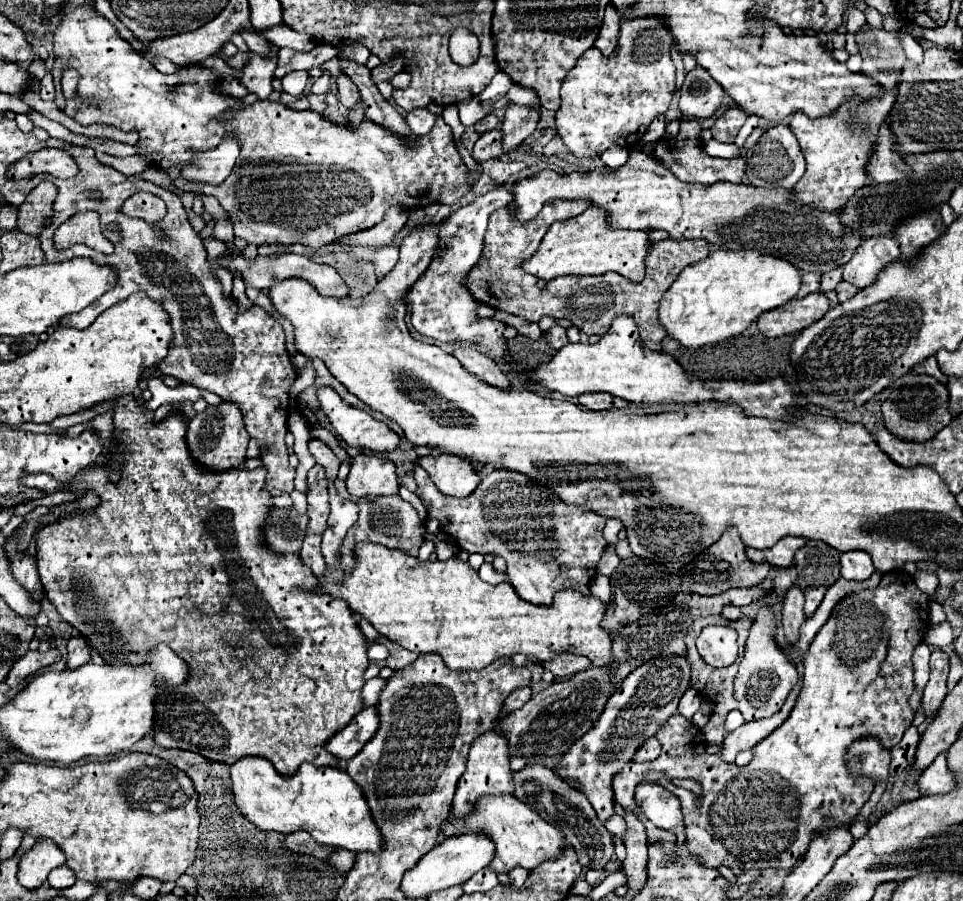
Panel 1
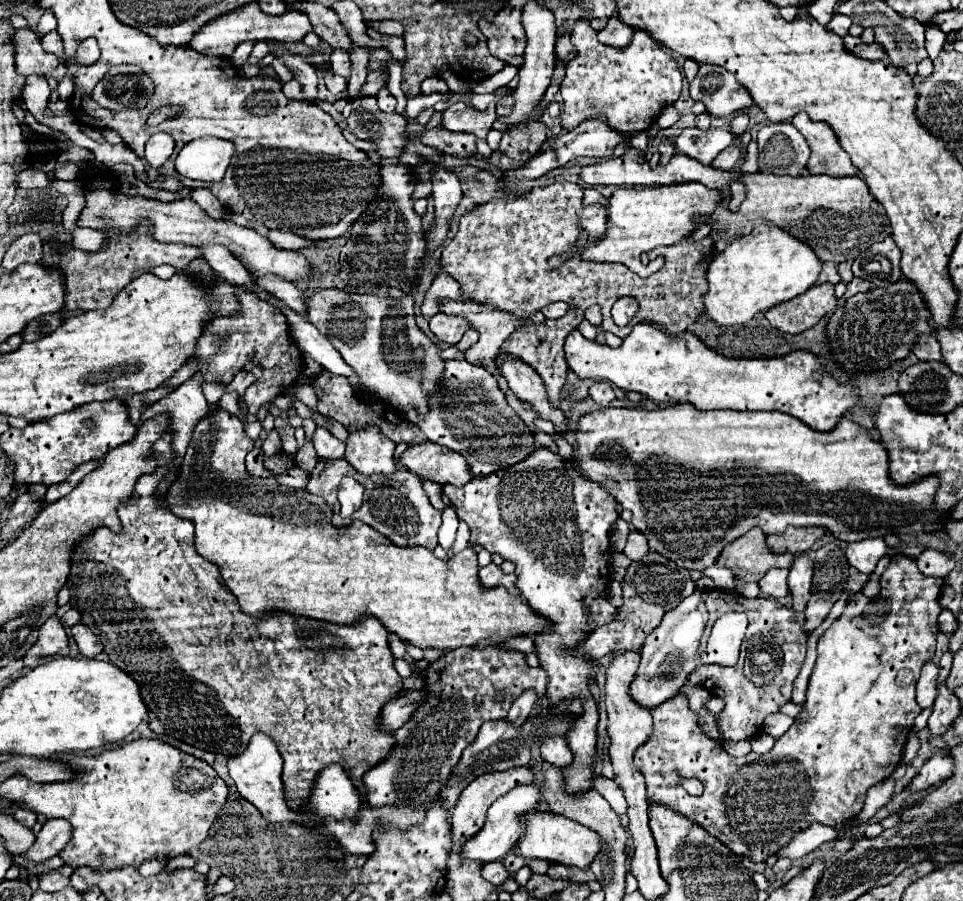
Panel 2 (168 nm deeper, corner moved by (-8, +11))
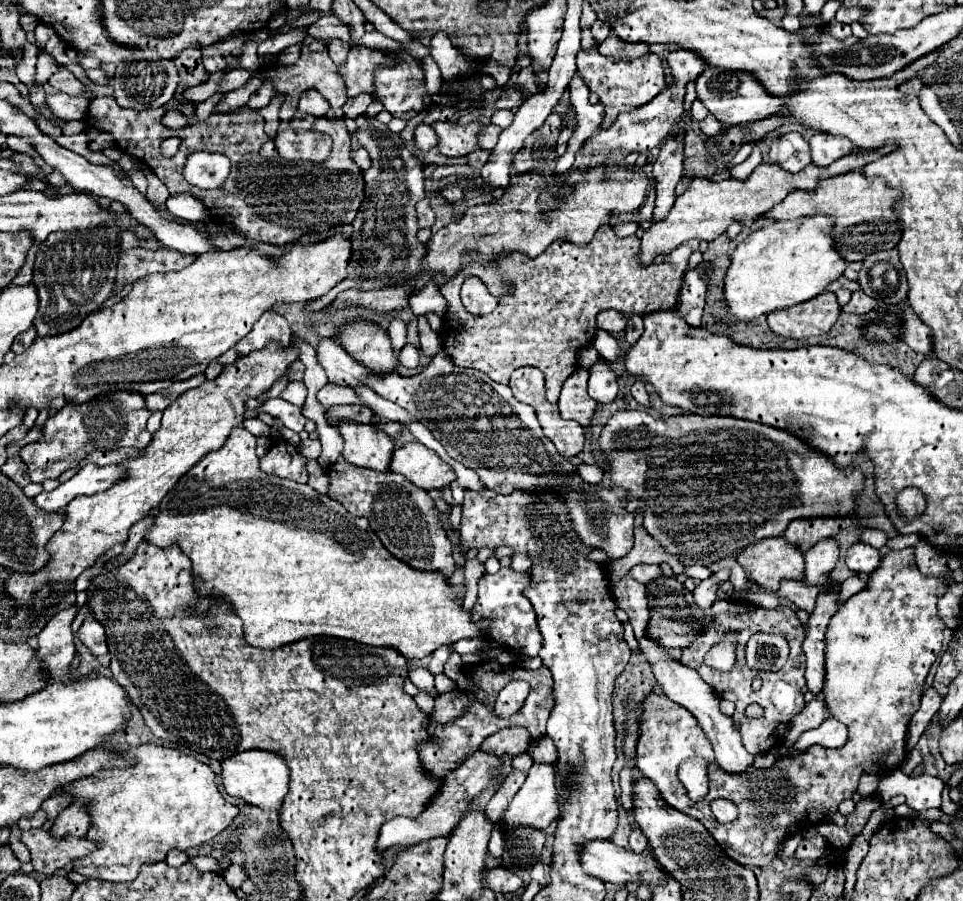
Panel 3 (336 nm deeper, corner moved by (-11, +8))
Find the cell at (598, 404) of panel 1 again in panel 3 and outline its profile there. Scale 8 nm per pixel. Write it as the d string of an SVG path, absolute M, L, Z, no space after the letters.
M601 361L589 369L589 395L597 403L611 403L617 397L617 377Z

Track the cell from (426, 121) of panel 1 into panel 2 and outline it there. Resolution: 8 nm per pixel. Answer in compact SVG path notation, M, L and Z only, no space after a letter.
M454 102L442 112L442 126L452 132L468 132L476 138L486 138L486 134L492 130L492 124L496 122L496 110L494 106L488 106L486 110L476 110L472 106L466 106L462 102Z

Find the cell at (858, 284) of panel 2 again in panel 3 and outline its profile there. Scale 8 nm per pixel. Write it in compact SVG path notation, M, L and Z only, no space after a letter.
M861 289L853 291L851 301L843 307L843 313L857 313L857 315L865 315L875 307L875 299L865 295Z

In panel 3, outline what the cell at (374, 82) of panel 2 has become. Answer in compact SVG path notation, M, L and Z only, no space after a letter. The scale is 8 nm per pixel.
M361 93L361 95L357 95L357 97L347 99L347 103L343 105L343 113L345 113L345 117L355 119L357 115L363 115L365 109L373 103L373 99L375 99L375 97L369 95L369 93Z

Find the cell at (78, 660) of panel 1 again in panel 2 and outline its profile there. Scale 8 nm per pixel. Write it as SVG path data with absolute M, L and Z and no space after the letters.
M82 622L74 624L72 626L72 634L74 634L74 640L80 648L80 654L86 656L86 658L94 658L102 652L102 642L98 640L96 634L92 634L92 630L88 630Z

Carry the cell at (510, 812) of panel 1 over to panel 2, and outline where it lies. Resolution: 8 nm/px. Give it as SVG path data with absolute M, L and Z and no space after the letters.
M532 812L526 816L526 830L522 838L516 844L516 854L524 858L540 858L540 860L550 860L558 864L568 864L576 868L590 868L594 856L602 850L602 844L598 840L598 834L566 816L554 814L554 812Z

